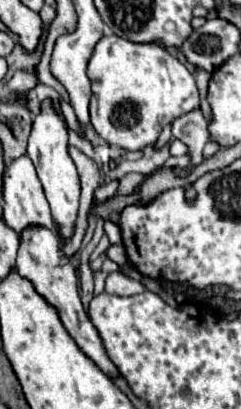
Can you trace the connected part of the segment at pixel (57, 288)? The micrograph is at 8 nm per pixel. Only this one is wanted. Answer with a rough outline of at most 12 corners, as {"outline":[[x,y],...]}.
{"outline":[[53,230],[21,234],[17,272],[57,308],[77,346],[119,378]]}

